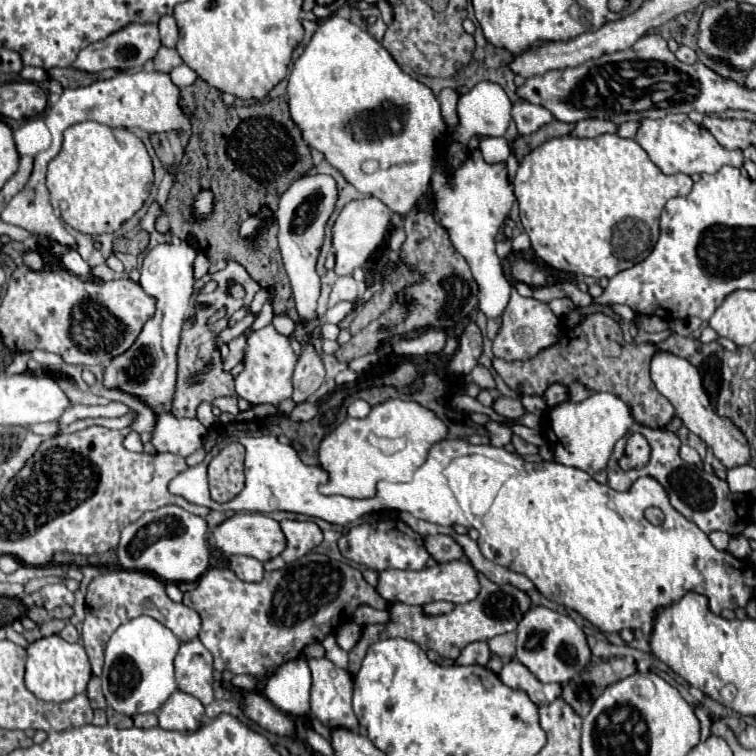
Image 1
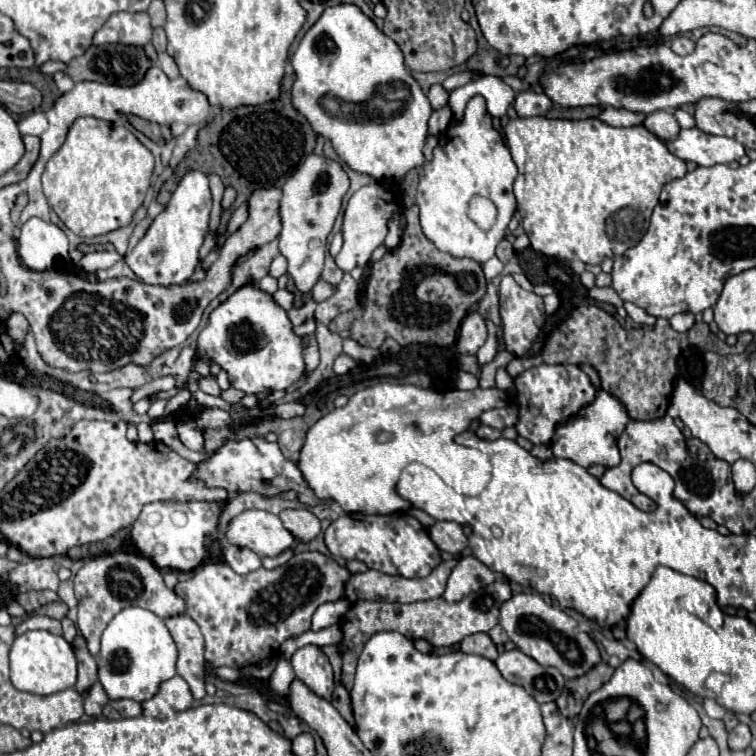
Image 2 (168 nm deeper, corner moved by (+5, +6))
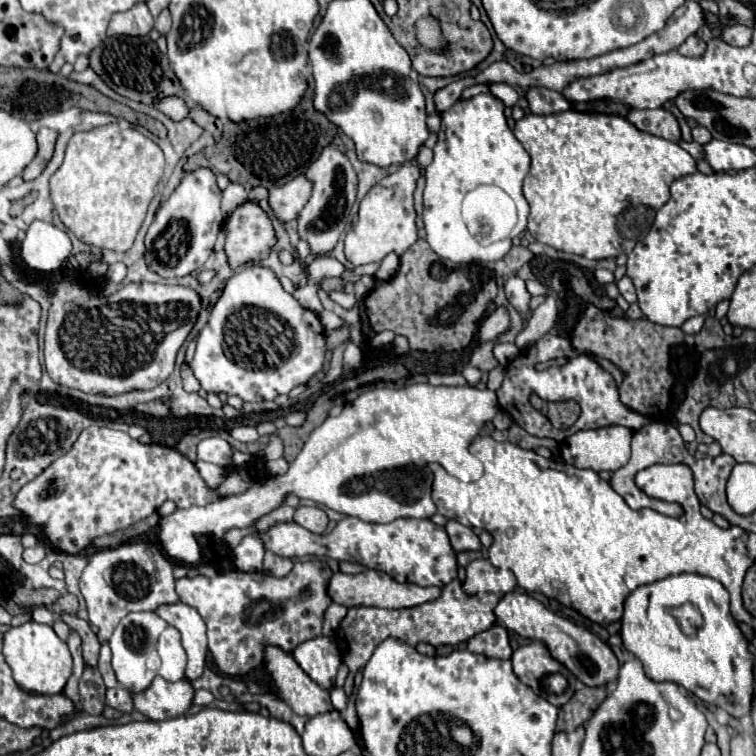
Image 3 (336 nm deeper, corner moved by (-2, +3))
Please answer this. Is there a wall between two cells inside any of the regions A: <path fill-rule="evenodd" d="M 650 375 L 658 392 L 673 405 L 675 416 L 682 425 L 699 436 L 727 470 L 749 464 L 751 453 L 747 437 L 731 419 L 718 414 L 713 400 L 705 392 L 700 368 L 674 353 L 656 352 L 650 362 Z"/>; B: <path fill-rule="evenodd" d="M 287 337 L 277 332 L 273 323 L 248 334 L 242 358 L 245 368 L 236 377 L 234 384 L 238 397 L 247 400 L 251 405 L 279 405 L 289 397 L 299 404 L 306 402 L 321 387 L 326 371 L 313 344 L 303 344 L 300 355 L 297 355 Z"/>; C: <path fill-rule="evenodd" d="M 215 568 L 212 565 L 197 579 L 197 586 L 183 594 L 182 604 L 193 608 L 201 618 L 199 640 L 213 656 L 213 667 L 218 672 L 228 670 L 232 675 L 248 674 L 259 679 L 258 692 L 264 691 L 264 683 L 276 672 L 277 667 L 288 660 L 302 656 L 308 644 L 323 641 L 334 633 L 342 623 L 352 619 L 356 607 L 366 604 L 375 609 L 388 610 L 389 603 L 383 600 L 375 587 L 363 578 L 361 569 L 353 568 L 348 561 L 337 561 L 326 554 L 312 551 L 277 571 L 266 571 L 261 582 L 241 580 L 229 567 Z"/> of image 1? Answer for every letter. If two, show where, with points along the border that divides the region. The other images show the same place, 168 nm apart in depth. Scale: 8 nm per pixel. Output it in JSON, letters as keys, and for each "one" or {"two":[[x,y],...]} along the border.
{"A":"one","B":{"two":[[298,355],[291,376],[292,396]]},"C":"one"}

